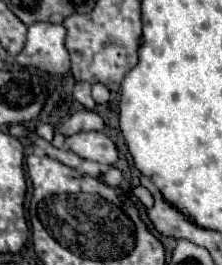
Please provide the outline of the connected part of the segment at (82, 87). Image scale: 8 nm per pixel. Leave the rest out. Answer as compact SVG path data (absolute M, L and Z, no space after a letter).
M76 81L74 83L74 99L78 101L78 103L82 103L86 109L94 109L94 99L90 97L90 89L92 89L92 85L90 83L86 83L86 81Z

